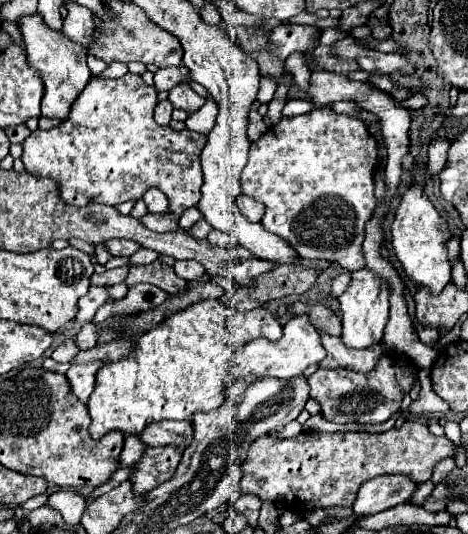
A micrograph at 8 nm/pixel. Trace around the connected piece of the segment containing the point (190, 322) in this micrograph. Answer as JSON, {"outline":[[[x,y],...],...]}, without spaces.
{"outline":[[[205,299],[189,305],[183,311],[173,313],[161,325],[157,325],[157,329],[141,335],[125,359],[105,363],[97,371],[95,389],[87,401],[91,415],[91,437],[99,439],[109,431],[141,433],[143,427],[153,421],[189,419],[195,411],[217,409],[223,403],[223,389],[231,383],[231,377],[227,373],[227,361],[237,347],[243,347],[257,337],[267,337],[271,341],[277,341],[281,337],[279,319],[265,307],[255,307],[253,311],[239,313],[223,305],[223,301],[219,299]]]}

